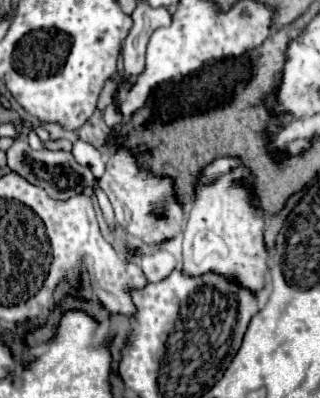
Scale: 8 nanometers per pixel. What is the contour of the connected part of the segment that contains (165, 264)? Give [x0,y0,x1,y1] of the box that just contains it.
[140,249,176,283]

